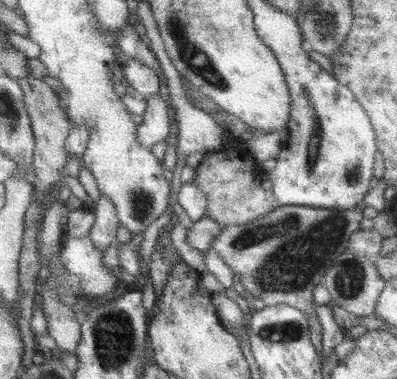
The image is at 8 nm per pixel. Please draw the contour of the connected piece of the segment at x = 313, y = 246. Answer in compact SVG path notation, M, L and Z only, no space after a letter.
M364 199L349 210L280 206L251 222L222 227L210 249L219 253L234 274L239 274L247 298L261 298L266 306L293 306L307 315L310 341L323 360L321 325L313 307L312 291L321 284L334 259L348 248L350 236L360 229L365 206L368 204Z

